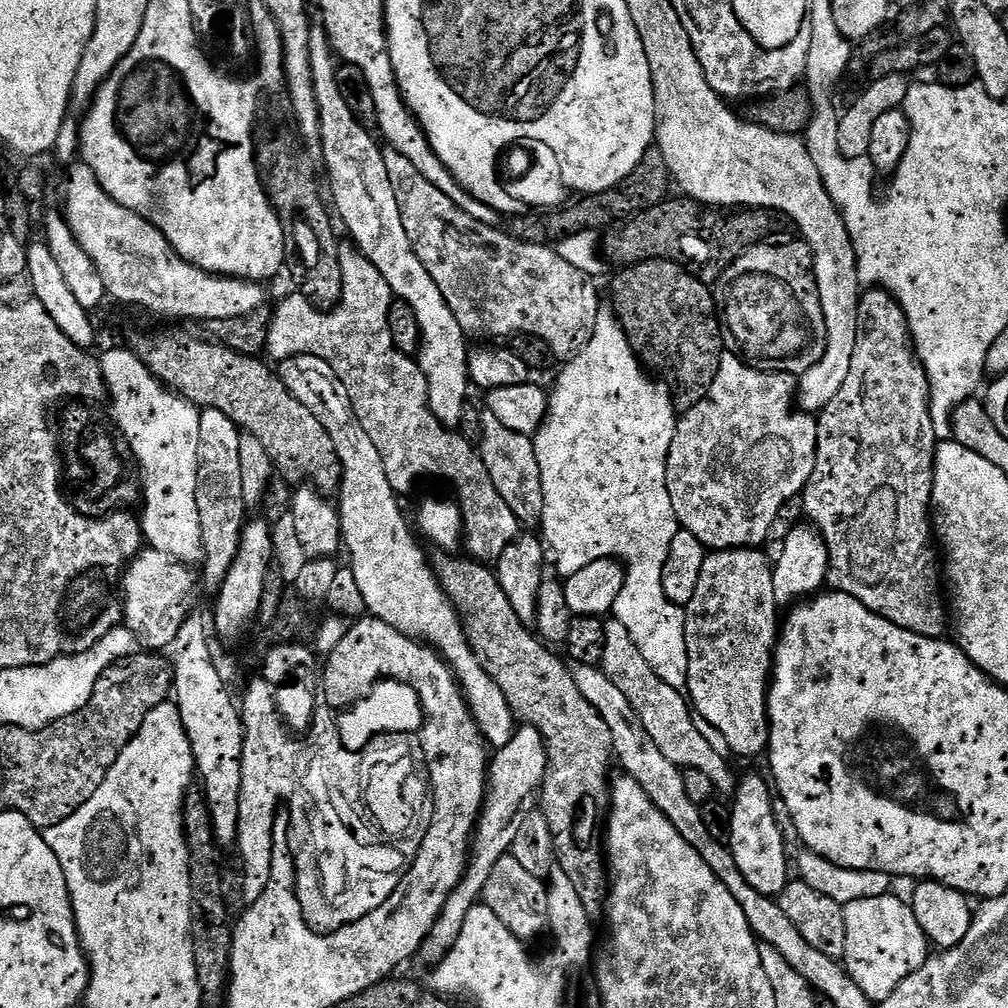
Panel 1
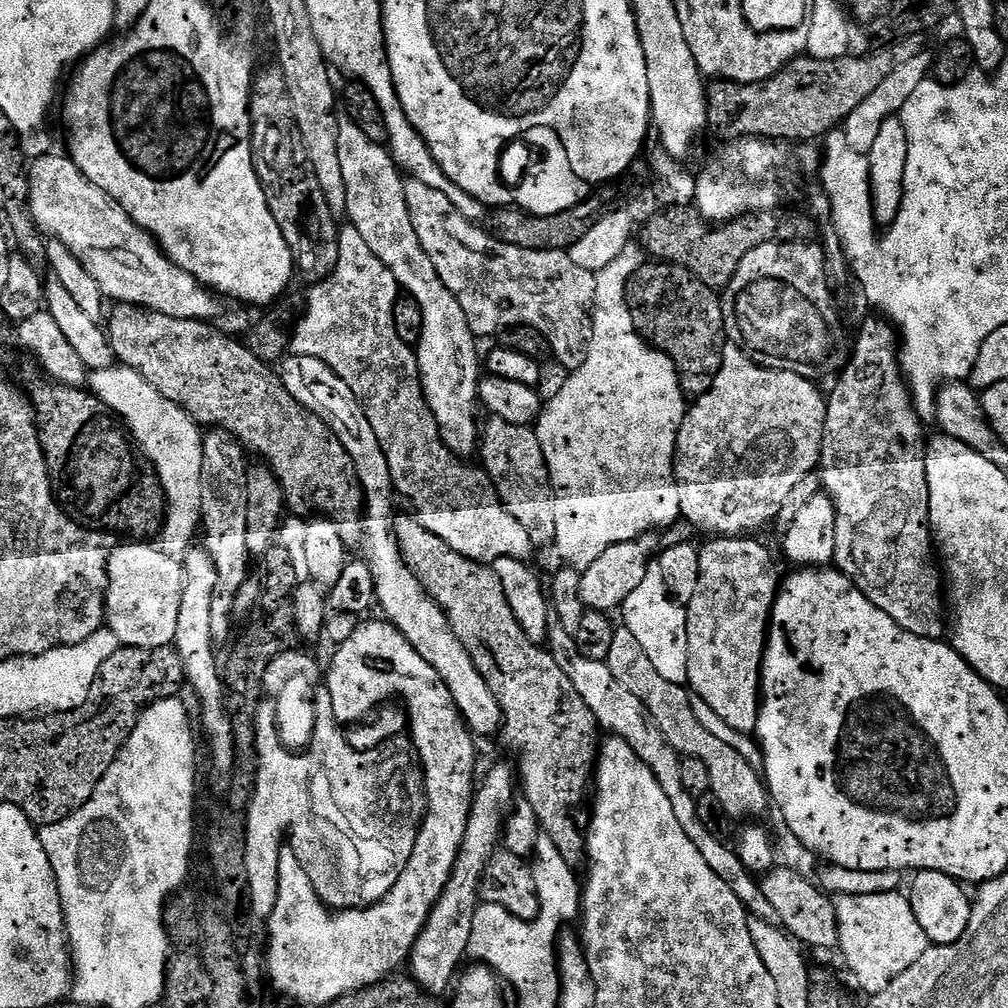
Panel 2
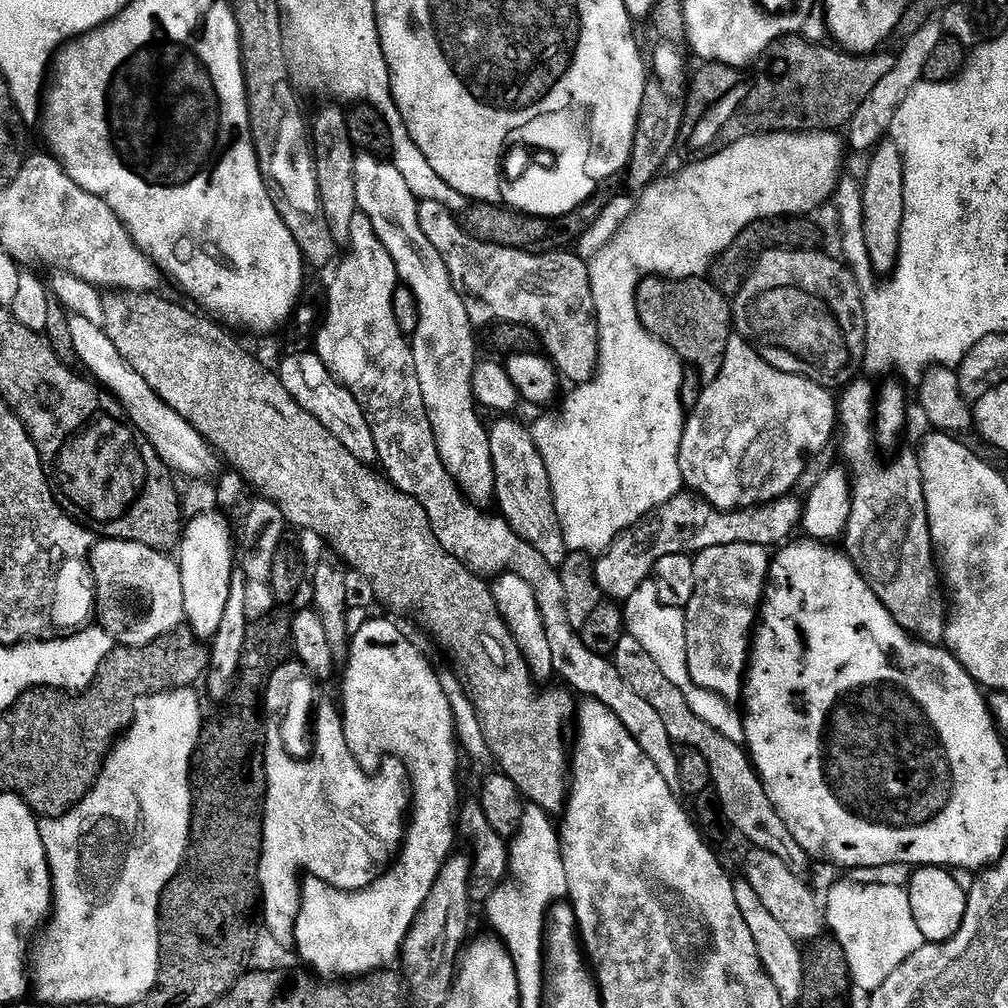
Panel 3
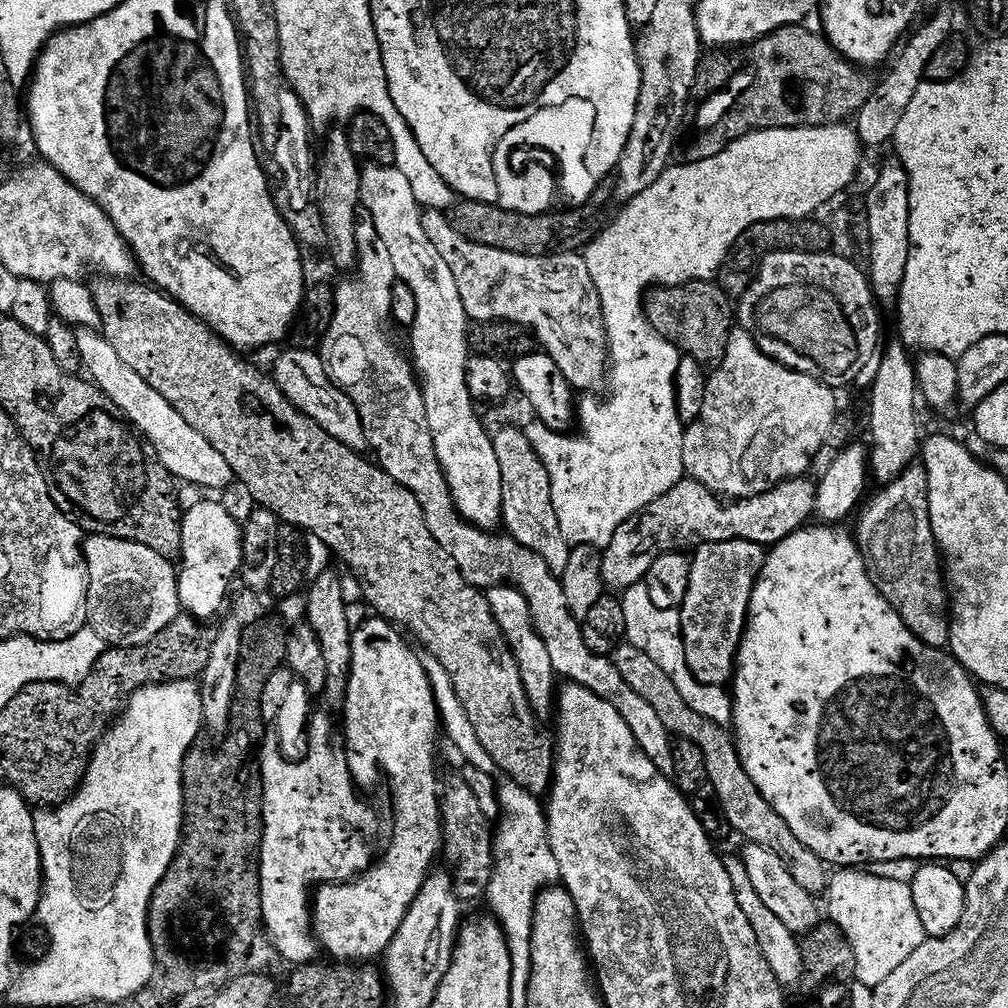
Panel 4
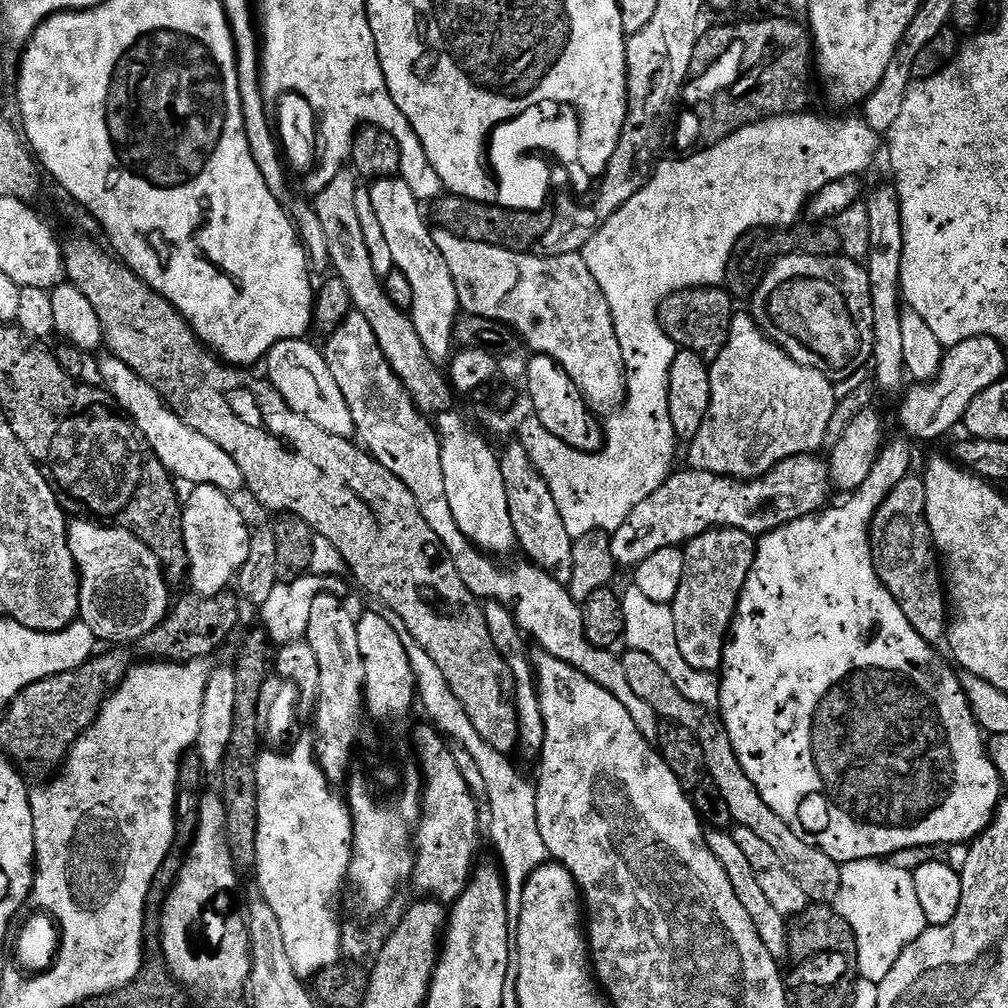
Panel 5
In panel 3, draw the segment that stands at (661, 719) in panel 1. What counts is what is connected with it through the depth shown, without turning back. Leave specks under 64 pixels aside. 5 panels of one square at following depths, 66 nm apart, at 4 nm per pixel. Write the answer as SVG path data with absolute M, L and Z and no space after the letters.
M626 634L620 639L614 653L614 663L626 686L630 686L630 690L634 690L638 698L643 698L645 702L650 702L650 706L654 706L654 711L661 716L673 744L700 752L702 758L706 758L712 775L712 787L716 789L718 798L722 798L722 810L726 810L726 818L732 823L733 829L739 835L741 832L752 848L761 848L782 858L782 862L786 862L790 870L807 873L810 857L802 850L802 846L798 846L794 834L786 830L786 822L782 822L782 818L774 810L747 751L741 745L730 742L730 738L723 737L722 733L714 730L714 726L706 726L706 722L702 722L702 718L698 718L698 714L690 710L690 702L686 702L682 690L678 690L674 682L667 680L658 662L654 662L650 653L638 643L638 638Z

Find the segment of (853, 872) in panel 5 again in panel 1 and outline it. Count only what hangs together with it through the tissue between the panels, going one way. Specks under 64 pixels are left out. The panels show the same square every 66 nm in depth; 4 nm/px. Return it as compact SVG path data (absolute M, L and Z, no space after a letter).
M896 894L862 898L844 905L844 914L846 944L842 964L869 1000L879 1002L890 998L897 984L928 961L930 941L922 926L918 926L918 918L914 918L907 899L899 900Z

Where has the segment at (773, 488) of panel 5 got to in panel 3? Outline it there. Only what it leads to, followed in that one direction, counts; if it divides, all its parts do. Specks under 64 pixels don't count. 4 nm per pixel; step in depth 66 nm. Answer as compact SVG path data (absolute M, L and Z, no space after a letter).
M690 494L675 496L670 502L657 508L633 529L624 533L597 559L593 577L601 593L611 601L630 599L640 586L653 575L656 564L670 554L683 556L710 550L714 546L753 544L772 550L783 545L795 528L802 524L802 504L791 495L773 500L770 504L747 510L719 512L706 500Z

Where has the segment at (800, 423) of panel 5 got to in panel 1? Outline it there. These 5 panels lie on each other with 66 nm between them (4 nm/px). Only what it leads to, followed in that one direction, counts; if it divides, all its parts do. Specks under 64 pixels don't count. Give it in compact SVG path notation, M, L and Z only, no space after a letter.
M728 350L720 358L718 374L714 378L714 386L710 386L708 396L702 398L702 402L698 402L692 408L687 409L677 419L674 442L670 446L670 454L668 455L668 489L672 495L672 501L676 503L674 512L681 529L694 534L694 538L698 538L698 542L702 542L705 549L756 548L763 545L770 534L770 526L774 526L774 518L780 513L784 504L799 497L803 493L805 486L808 485L808 479L814 474L814 462L816 461L816 451L818 450L817 417L803 410L792 412L794 393L797 388L797 381L789 373L765 372L745 362L735 351Z

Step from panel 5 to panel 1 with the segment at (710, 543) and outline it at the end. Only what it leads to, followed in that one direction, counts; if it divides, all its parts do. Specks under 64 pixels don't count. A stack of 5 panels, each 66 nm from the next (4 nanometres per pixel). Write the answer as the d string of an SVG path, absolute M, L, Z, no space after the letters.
M756 548L712 550L704 557L698 590L686 605L684 629L688 651L686 695L695 715L726 738L729 749L740 756L763 757L768 751L768 690L778 643L778 605L774 598L774 564Z

